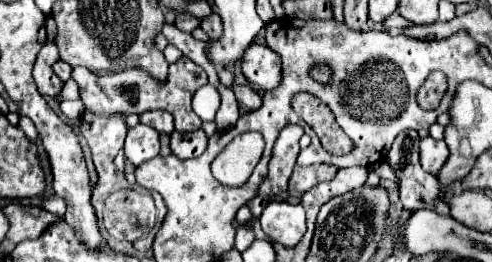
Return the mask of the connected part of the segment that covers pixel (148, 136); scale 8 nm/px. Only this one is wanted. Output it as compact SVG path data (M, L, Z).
M138 123L126 135L124 153L126 153L126 159L136 167L154 159L160 153L160 133L154 131L152 127Z

